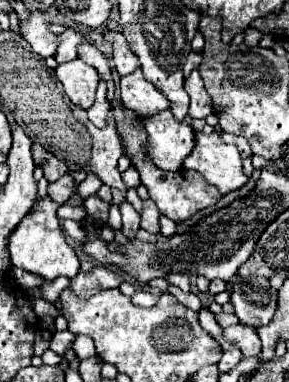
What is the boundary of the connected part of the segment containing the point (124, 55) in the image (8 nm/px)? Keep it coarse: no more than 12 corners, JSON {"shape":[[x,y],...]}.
{"shape":[[120,31],[114,41],[114,65],[120,75],[140,67]]}

